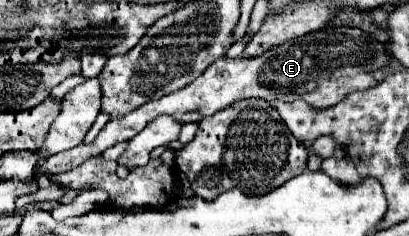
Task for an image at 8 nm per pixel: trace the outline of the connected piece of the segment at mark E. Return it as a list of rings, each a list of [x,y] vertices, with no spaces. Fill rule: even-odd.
[[[331,26],[331,28],[309,32],[303,38],[287,40],[279,46],[273,46],[255,58],[221,56],[201,76],[197,76],[195,82],[187,84],[185,88],[171,92],[167,96],[161,96],[157,100],[151,100],[135,108],[133,112],[107,122],[91,144],[79,144],[75,148],[49,156],[49,160],[41,166],[41,172],[57,174],[57,172],[67,172],[71,168],[77,168],[89,156],[97,156],[109,146],[115,146],[121,140],[133,138],[137,132],[145,128],[145,124],[149,124],[149,120],[153,120],[159,114],[177,116],[177,120],[185,124],[193,120],[199,122],[201,118],[211,116],[217,110],[223,110],[243,98],[263,98],[267,102],[271,100],[293,102],[295,94],[301,96],[301,94],[313,92],[317,88],[317,80],[321,78],[329,78],[329,76],[339,78],[339,76],[357,76],[359,72],[377,72],[385,68],[389,60],[391,60],[391,54],[387,52],[387,46],[383,42],[375,40],[371,34],[363,32],[361,28],[345,28],[345,26]]]

